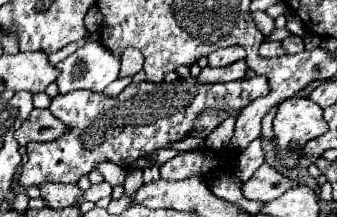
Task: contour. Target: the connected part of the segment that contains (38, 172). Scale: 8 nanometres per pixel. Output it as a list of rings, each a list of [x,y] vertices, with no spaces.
[[[190,76],[190,78],[178,78],[176,82],[160,82],[160,84],[132,82],[116,98],[108,98],[106,94],[94,94],[88,90],[76,90],[66,96],[58,94],[56,98],[52,98],[48,110],[52,112],[54,118],[66,124],[66,132],[52,142],[32,142],[26,146],[28,162],[24,164],[18,182],[22,186],[32,186],[32,184],[38,186],[44,182],[76,184],[80,176],[90,174],[100,162],[114,162],[126,170],[128,166],[134,170],[144,170],[154,164],[152,156],[156,150],[168,148],[170,144],[184,140],[190,134],[196,116],[202,114],[204,110],[224,110],[230,114],[238,114],[252,100],[266,96],[268,92],[270,92],[270,86],[264,76],[254,76],[254,78],[236,80],[236,82],[224,82],[224,84],[200,84],[196,82],[194,76]]]

